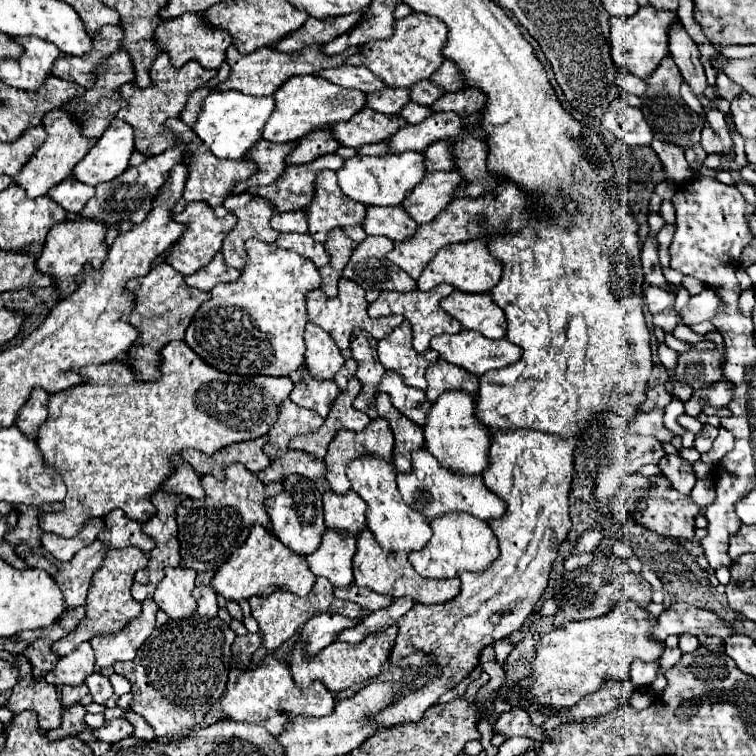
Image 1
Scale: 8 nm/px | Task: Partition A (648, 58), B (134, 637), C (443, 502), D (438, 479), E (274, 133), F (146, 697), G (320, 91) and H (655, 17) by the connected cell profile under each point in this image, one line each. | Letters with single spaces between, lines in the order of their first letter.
A H
B
C D
E G
F

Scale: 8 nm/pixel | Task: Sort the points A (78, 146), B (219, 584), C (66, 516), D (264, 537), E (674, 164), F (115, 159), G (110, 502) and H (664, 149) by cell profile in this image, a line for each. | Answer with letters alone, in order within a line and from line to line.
A
B D
C G
E H
F

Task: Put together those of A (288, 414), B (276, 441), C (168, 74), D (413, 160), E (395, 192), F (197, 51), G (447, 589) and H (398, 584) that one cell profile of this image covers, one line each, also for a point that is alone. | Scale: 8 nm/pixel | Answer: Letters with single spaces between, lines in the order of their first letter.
A B
C
D E
F
G H

